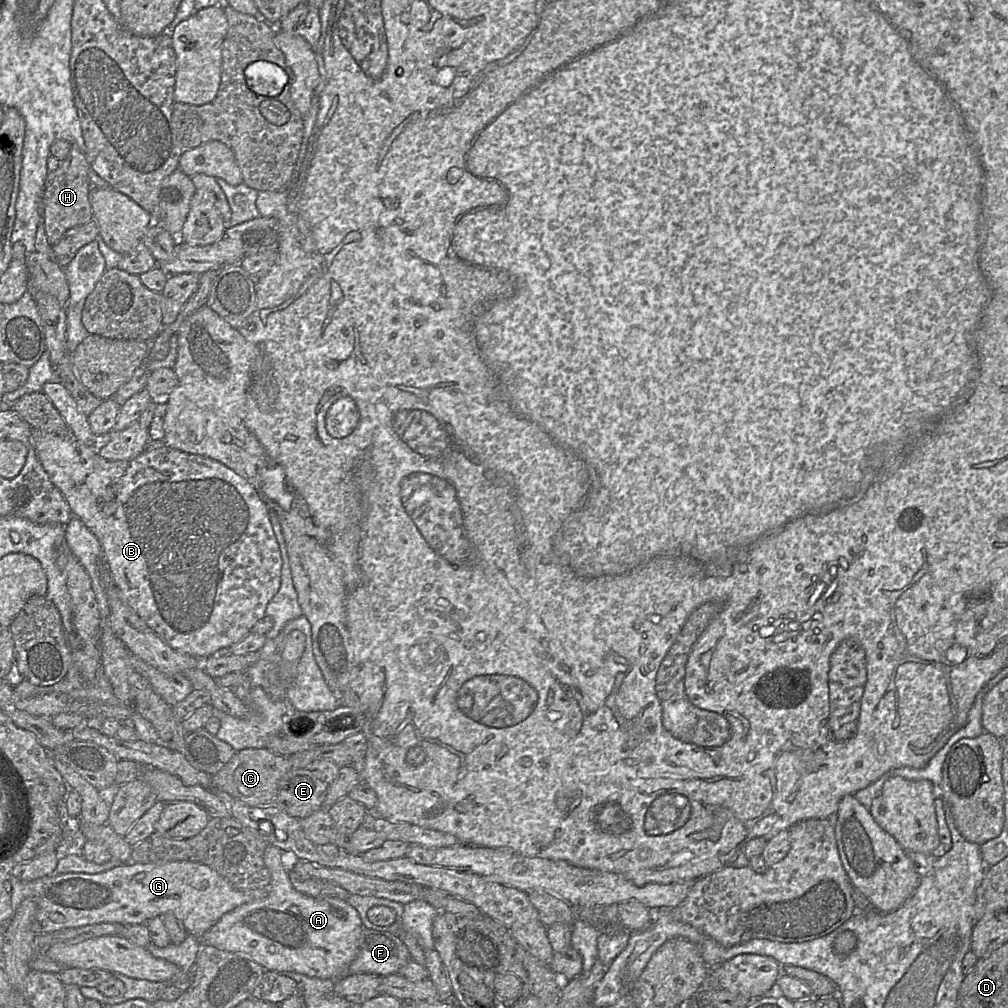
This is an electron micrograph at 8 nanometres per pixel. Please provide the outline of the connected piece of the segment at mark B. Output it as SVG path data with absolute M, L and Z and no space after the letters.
M32 430L32 440L39 461L69 504L73 515L78 517L101 543L105 554L105 566L111 573L123 601L171 648L201 660L224 653L246 637L253 626L266 616L266 607L281 585L282 556L271 523L270 511L256 489L243 477L216 460L185 453L166 445L159 448L147 447L131 460L109 461L100 456L98 447L81 443L71 433L69 436L60 437Z

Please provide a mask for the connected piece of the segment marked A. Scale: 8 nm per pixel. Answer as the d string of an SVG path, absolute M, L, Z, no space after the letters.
M268 845L263 855L271 873L267 895L224 914L202 935L201 942L205 946L248 955L266 971L298 972L339 981L349 975L350 964L358 954L364 928L360 915L347 901L317 899L297 891L289 878L294 859L292 852Z

